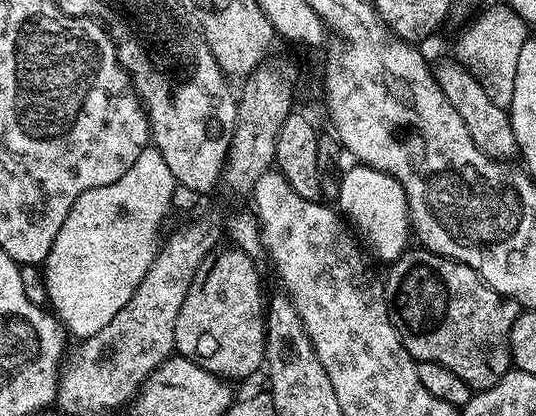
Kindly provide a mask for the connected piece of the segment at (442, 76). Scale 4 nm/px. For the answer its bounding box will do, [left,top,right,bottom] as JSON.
[433,60,519,159]

